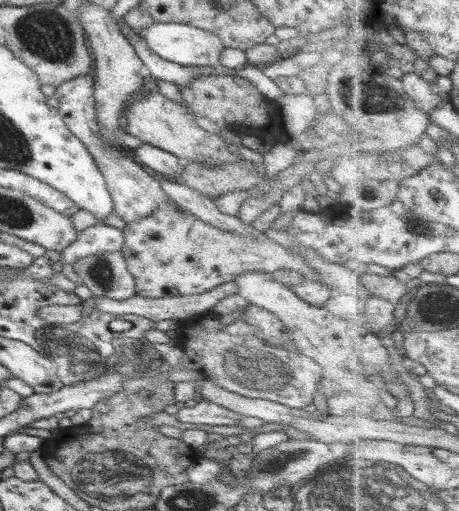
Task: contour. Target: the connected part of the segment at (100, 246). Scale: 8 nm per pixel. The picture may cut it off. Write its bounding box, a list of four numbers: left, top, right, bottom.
[58,222,123,265]

